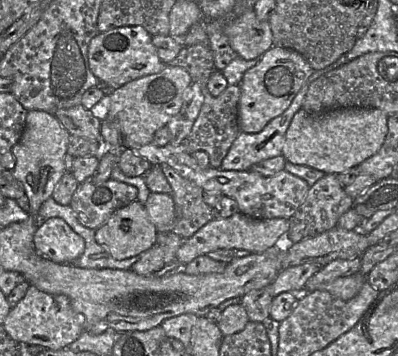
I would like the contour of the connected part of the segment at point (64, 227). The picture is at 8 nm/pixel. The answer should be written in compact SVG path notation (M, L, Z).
M58 217L46 219L37 227L33 244L41 256L58 264L72 264L85 249L83 238Z

